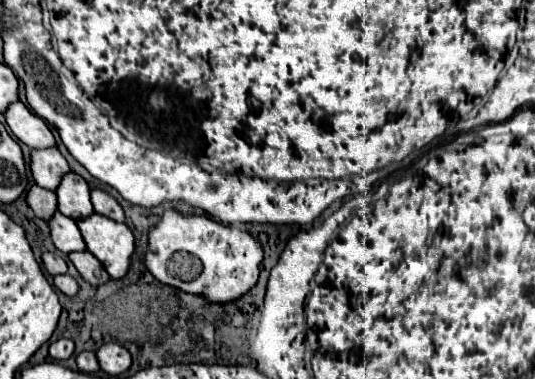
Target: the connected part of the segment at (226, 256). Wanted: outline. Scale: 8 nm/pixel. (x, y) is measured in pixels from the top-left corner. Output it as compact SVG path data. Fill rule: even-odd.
M167 209L149 229L145 251L147 271L159 283L183 293L199 295L207 303L225 305L247 295L259 279L261 263L263 249L251 233L227 227L207 215L189 215L177 209Z

